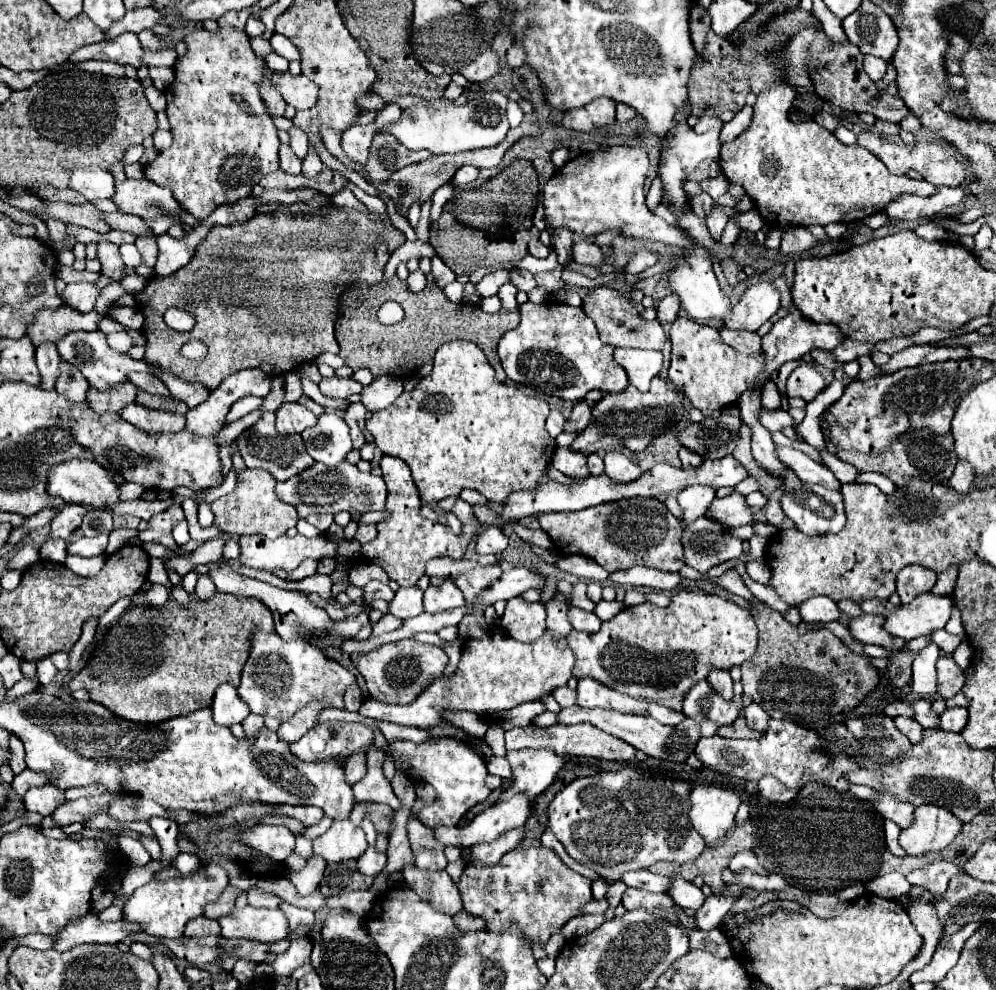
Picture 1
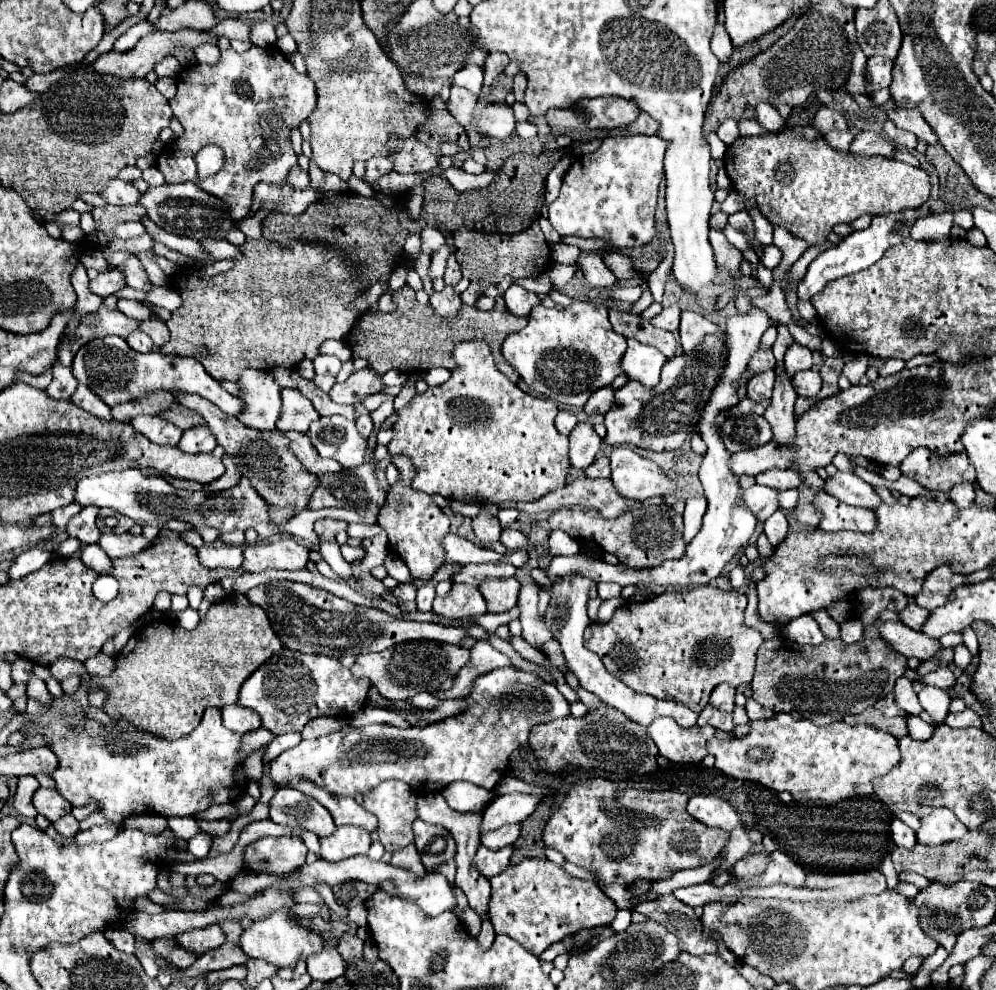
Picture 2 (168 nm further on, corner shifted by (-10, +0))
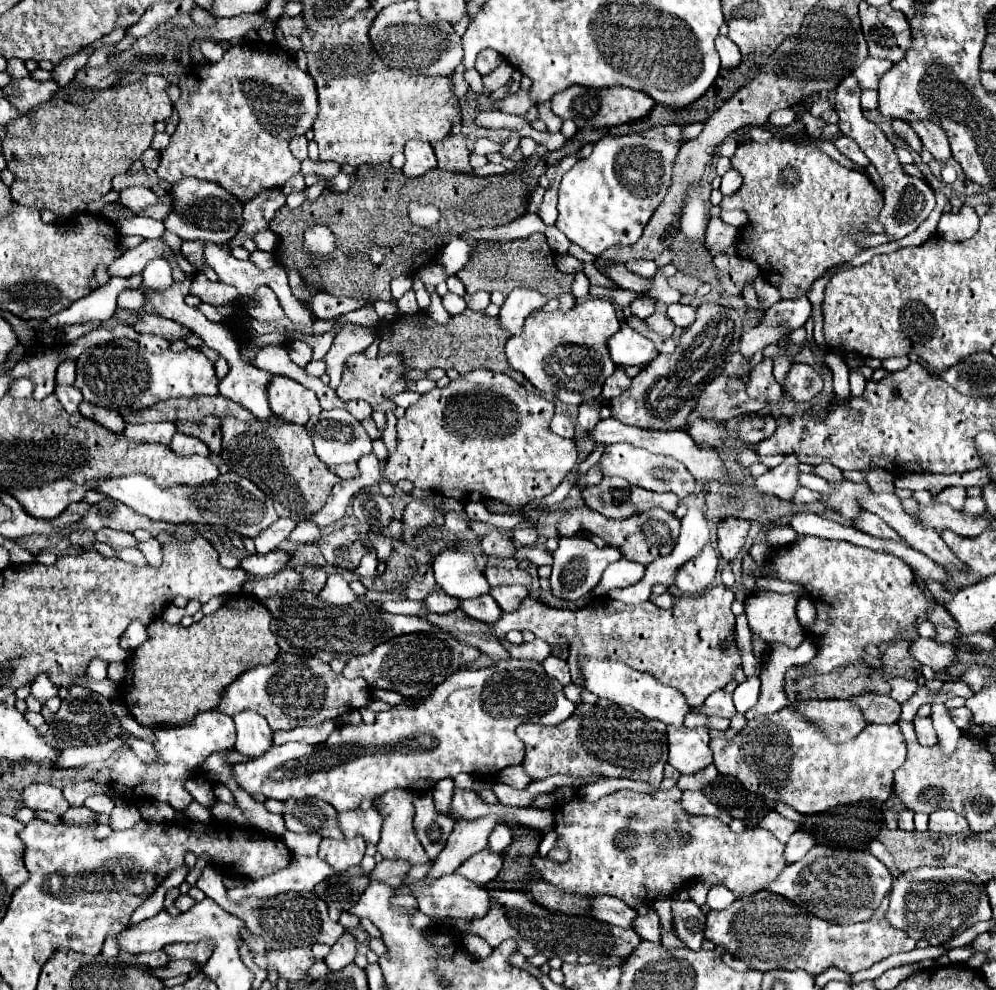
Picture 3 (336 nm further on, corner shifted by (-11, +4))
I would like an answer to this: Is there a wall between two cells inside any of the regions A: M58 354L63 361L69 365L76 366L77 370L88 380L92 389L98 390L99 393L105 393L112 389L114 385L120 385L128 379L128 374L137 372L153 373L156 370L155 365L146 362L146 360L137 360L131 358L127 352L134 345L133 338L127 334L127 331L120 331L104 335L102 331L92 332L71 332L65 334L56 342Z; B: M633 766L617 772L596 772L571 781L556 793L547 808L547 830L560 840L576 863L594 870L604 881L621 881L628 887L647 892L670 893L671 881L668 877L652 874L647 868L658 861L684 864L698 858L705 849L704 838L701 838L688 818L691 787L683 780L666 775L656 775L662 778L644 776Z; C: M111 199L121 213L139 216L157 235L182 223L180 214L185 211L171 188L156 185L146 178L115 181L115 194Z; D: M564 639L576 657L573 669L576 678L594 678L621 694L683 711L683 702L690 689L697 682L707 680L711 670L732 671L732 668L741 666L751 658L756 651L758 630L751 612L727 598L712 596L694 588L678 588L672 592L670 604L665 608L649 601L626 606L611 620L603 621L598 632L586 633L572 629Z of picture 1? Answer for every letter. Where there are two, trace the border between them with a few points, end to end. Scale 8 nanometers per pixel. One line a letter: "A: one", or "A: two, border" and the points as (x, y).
A: two, border (106, 335), (107, 343), (112, 348), (126, 353)
B: two, border (646, 869), (629, 870), (620, 880)
C: one
D: one

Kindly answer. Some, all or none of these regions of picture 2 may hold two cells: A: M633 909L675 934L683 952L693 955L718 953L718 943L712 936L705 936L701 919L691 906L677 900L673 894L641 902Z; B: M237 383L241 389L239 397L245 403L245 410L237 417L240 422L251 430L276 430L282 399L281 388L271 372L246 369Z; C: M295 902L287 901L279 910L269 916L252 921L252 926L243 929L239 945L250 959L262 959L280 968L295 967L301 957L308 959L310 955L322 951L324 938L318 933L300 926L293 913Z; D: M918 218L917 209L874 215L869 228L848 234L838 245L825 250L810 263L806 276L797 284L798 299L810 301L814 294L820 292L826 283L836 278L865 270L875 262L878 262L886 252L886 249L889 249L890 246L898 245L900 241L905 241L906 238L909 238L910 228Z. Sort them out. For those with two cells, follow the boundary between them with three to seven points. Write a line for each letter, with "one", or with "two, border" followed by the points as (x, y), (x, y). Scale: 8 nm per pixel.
A: one
B: one
C: one
D: one

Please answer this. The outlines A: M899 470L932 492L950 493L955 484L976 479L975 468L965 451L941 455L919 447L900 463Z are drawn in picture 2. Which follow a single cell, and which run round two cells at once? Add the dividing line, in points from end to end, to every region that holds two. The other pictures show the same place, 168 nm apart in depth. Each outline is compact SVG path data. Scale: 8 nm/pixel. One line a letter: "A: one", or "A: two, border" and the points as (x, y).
A: one

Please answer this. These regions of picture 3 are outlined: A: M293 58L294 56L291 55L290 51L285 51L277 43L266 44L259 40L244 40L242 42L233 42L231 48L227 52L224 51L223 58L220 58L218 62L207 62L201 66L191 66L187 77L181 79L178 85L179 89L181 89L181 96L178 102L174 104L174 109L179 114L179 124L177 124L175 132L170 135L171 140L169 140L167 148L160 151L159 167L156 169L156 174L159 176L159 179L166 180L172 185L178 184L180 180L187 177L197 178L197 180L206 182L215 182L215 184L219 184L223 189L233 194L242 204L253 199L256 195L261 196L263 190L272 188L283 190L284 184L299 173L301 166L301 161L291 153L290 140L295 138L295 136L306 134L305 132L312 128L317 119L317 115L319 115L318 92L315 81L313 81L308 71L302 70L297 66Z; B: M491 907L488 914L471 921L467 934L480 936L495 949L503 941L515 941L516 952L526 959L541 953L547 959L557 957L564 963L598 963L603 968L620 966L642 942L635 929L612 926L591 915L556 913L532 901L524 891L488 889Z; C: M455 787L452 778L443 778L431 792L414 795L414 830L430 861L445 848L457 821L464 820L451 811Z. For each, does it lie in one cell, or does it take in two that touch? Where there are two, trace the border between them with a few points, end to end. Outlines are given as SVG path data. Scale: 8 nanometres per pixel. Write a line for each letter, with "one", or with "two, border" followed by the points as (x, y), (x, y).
A: one
B: one
C: two, border (431, 792), (434, 807), (439, 812), (444, 812), (455, 823)

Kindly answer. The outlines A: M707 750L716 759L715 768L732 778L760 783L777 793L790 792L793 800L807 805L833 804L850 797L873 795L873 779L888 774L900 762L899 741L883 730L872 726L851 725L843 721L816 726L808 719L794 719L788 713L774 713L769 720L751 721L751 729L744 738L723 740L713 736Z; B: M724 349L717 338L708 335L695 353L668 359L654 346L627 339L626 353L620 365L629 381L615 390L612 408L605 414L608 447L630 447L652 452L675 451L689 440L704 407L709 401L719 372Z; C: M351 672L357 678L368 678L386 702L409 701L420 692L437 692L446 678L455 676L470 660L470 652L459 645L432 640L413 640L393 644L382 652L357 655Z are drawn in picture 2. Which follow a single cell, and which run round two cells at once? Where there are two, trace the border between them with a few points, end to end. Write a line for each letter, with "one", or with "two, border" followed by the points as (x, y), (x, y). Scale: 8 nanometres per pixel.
A: one
B: two, border (668, 359), (663, 364), (659, 381), (654, 387), (648, 387), (633, 379), (629, 380)
C: one

